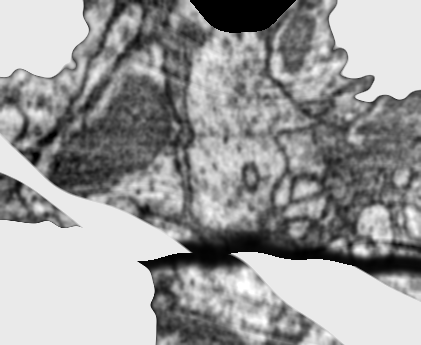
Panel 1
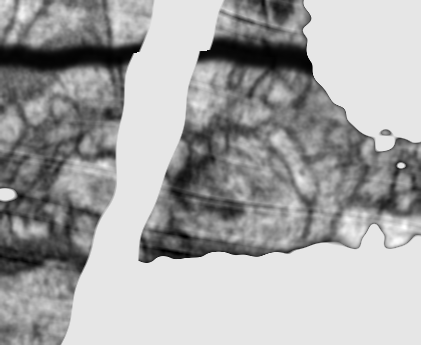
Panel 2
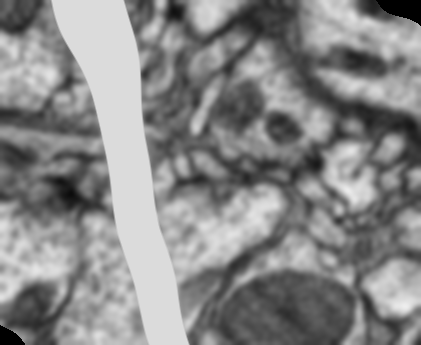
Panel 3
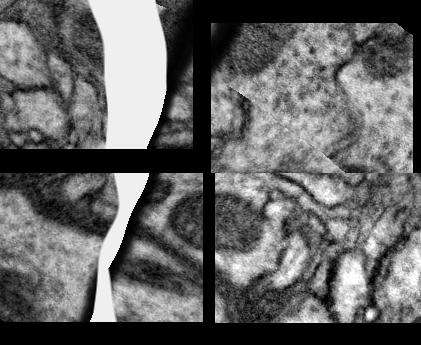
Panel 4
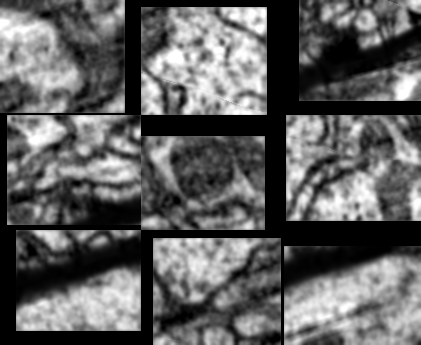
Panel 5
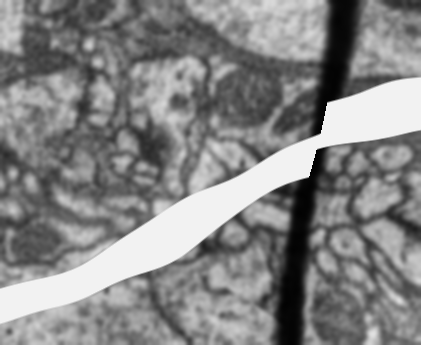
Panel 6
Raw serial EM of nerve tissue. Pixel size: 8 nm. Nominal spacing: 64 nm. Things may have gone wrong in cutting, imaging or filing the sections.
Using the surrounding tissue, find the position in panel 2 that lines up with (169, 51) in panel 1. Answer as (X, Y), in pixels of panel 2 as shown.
(83, 10)

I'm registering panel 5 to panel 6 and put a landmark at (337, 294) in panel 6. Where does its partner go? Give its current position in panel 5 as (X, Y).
(211, 187)

